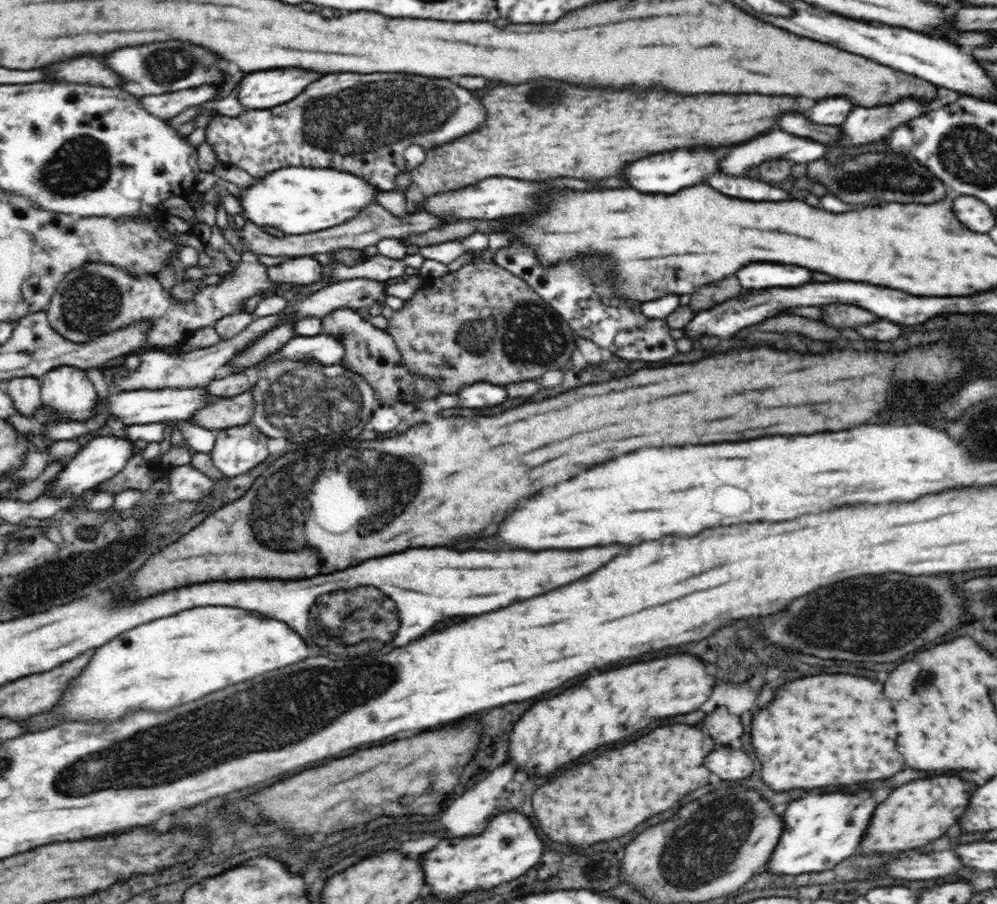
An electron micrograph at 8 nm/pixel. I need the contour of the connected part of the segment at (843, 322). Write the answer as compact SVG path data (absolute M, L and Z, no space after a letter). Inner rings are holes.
M830 303L822 306L822 322L828 326L848 326L848 328L856 328L862 324L870 324L876 322L878 318L858 306L850 306L850 304Z

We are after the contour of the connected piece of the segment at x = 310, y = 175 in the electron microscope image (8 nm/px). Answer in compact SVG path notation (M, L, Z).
M288 167L268 174L260 180L255 180L255 184L245 188L246 192L240 198L241 207L246 219L252 221L258 227L274 226L282 230L286 235L308 234L324 230L332 226L338 226L343 222L355 218L362 210L368 206L377 203L376 194L381 189L373 186L364 178L342 170L332 168L314 168L314 167Z

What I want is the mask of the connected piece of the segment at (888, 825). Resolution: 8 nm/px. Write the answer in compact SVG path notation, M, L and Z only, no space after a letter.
M940 776L930 780L914 780L896 788L882 804L876 806L874 816L858 844L858 854L904 852L926 846L950 828L968 802L968 784L956 776Z

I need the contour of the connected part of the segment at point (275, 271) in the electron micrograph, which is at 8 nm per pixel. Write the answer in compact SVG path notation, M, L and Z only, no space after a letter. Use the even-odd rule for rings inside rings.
M312 256L288 257L280 264L267 268L272 283L311 285L321 278L322 265Z

